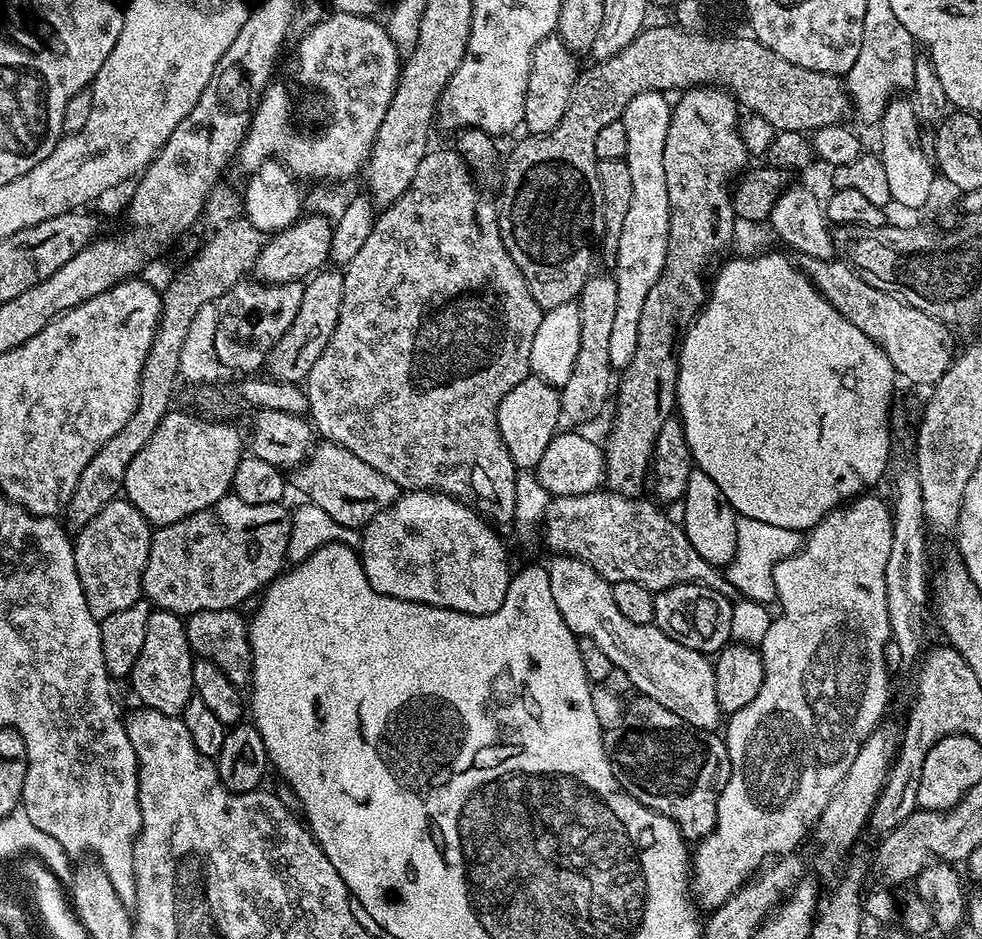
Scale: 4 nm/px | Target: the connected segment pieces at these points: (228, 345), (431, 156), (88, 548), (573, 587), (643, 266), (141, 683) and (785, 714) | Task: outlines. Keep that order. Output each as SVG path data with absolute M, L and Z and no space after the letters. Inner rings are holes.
M245 278L222 294L218 302L220 317L214 334L214 350L218 350L225 369L240 372L236 374L256 374L267 365L270 350L274 350L278 338L290 330L290 322L294 322L294 314L298 314L298 306L302 306L304 286L304 280L267 285Z
M440 148L437 152L436 149L429 150L426 158L422 158L422 163L414 174L414 182L410 182L402 198L398 198L377 215L376 224L370 230L370 238L366 238L362 250L358 250L358 254L354 254L354 258L350 258L343 269L344 293L338 326L334 326L334 334L330 334L326 350L322 350L322 358L314 362L314 370L310 370L306 381L307 415L315 431L319 435L321 432L320 436L325 441L332 441L350 450L367 465L374 466L379 473L390 478L400 490L445 492L447 496L462 498L465 504L472 505L493 525L511 525L514 521L514 486L518 469L498 430L498 406L502 406L502 398L506 398L506 394L510 394L510 390L514 390L514 386L518 386L518 382L525 380L532 372L530 346L534 346L534 334L538 334L545 309L532 297L527 278L514 262L514 258L510 258L502 242L497 205L480 196L476 189L477 181L468 168L468 163L459 152L448 148Z
M117 498L102 506L102 510L75 533L74 566L78 570L78 582L82 582L82 594L86 594L86 606L90 606L90 614L94 614L96 620L102 621L111 612L124 608L124 587L128 584L128 560L124 556L148 556L153 531L153 525L127 498Z
M559 554L551 559L546 564L550 595L558 605L562 622L570 626L572 633L577 638L590 638L590 642L595 642L606 653L606 658L610 658L612 667L626 670L639 695L649 696L654 702L666 706L666 710L674 710L674 714L686 718L690 726L719 729L722 713L714 694L713 661L703 652L690 650L682 646L682 642L674 642L655 623L630 622L630 618L625 618L614 603L612 585L585 560Z
M639 92L630 98L622 117L626 126L627 162L634 198L630 198L630 211L618 238L618 258L614 275L618 286L618 306L610 333L610 362L613 369L623 370L634 358L638 347L638 322L642 319L642 306L662 274L666 262L666 242L670 234L670 194L666 194L666 170L662 167L662 153L666 150L666 130L670 130L672 104L663 92Z
M153 610L150 622L146 622L146 642L142 642L142 654L134 662L130 677L132 688L141 705L153 708L167 716L180 716L185 706L194 698L192 686L192 662L194 653L188 645L185 621L174 612Z
M861 494L841 504L830 514L823 516L803 537L799 550L782 558L782 562L778 562L774 566L774 586L776 587L776 600L778 605L780 604L780 613L775 613L772 625L758 645L760 657L764 663L762 690L758 690L758 695L749 704L742 706L742 710L731 713L727 717L726 743L730 758L730 778L726 782L726 786L719 789L718 814L714 830L695 845L690 856L690 896L701 909L720 908L742 885L748 883L761 871L765 862L783 857L796 850L795 847L803 840L804 835L807 832L809 835L815 829L822 810L826 810L826 802L830 802L830 794L834 794L838 782L842 782L842 778L846 778L846 770L850 770L851 764L854 763L854 757L858 755L858 750L862 750L862 742L866 742L868 735L875 728L879 728L885 719L884 711L888 708L888 660L884 657L884 647L887 644L889 647L892 640L890 614L886 610L886 558L890 558L892 510L885 497L883 500L880 496L868 495Z

